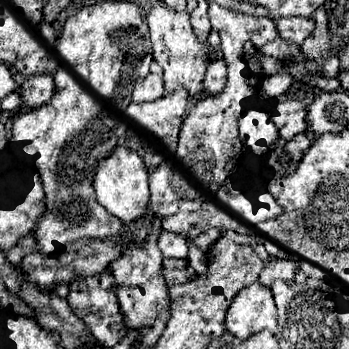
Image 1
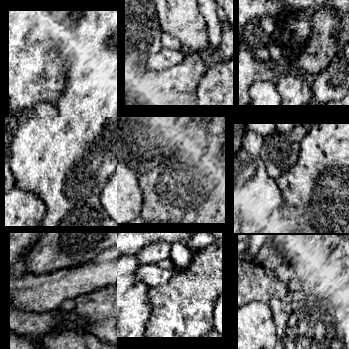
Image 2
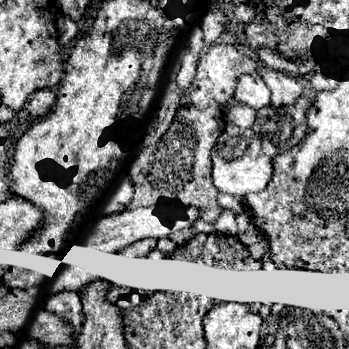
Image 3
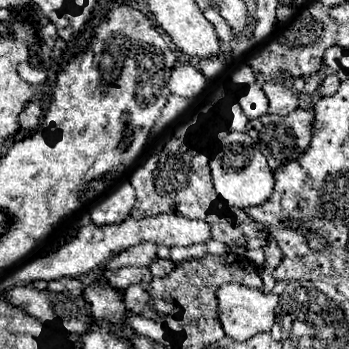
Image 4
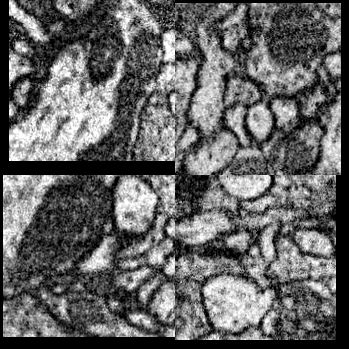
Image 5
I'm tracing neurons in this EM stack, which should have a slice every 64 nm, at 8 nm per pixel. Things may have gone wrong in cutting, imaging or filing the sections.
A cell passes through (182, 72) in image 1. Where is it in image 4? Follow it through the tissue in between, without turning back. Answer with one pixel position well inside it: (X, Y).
(171, 0)

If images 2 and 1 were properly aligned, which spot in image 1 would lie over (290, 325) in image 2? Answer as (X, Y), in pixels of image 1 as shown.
(293, 304)

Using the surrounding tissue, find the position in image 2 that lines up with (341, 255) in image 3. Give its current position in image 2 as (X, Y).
(345, 272)

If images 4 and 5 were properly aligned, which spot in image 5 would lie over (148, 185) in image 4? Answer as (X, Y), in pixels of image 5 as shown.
(168, 184)

